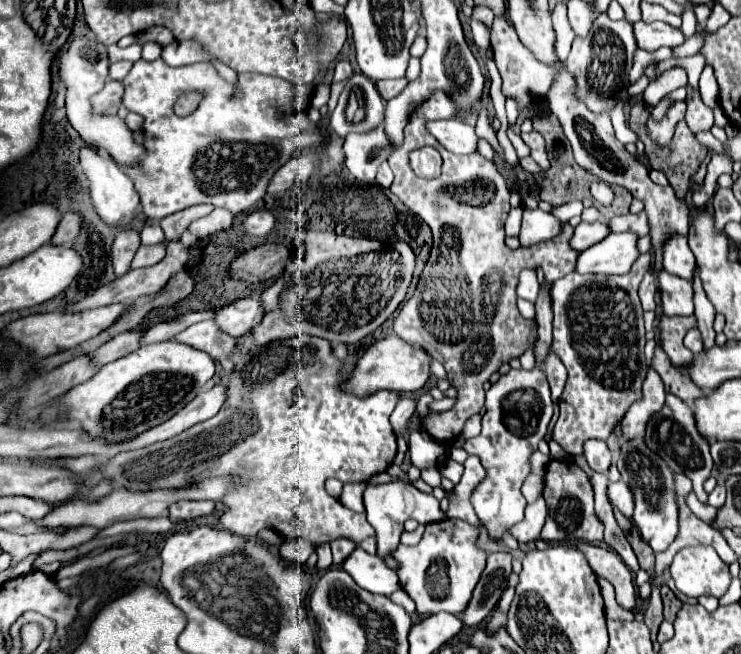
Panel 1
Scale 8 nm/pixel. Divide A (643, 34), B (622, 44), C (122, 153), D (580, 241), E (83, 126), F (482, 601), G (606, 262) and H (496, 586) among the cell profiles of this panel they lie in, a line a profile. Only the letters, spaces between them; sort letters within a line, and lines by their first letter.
A
B
C E
D
F H
G

